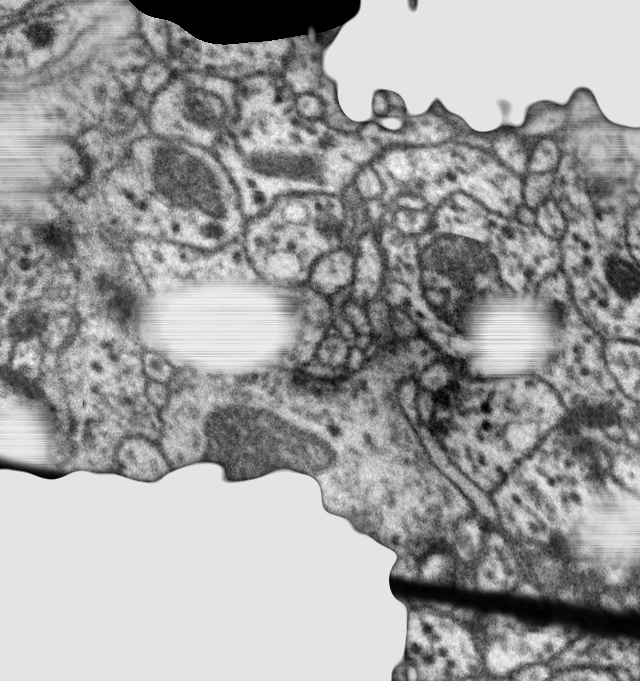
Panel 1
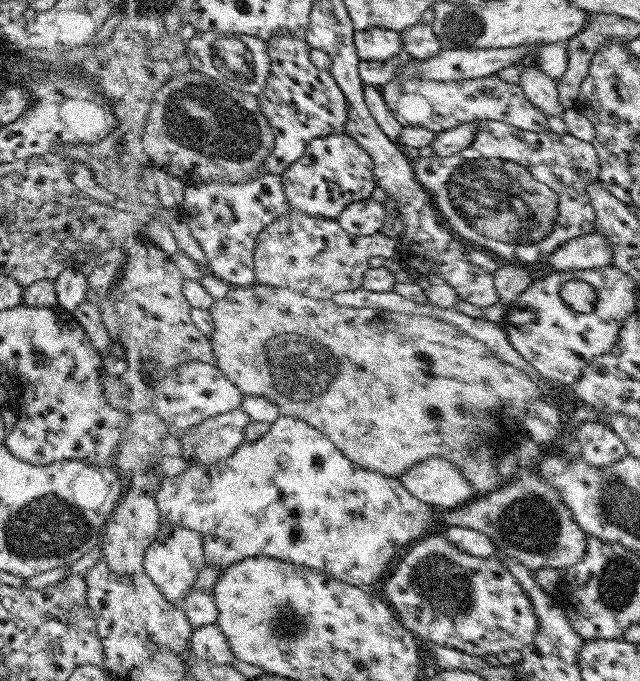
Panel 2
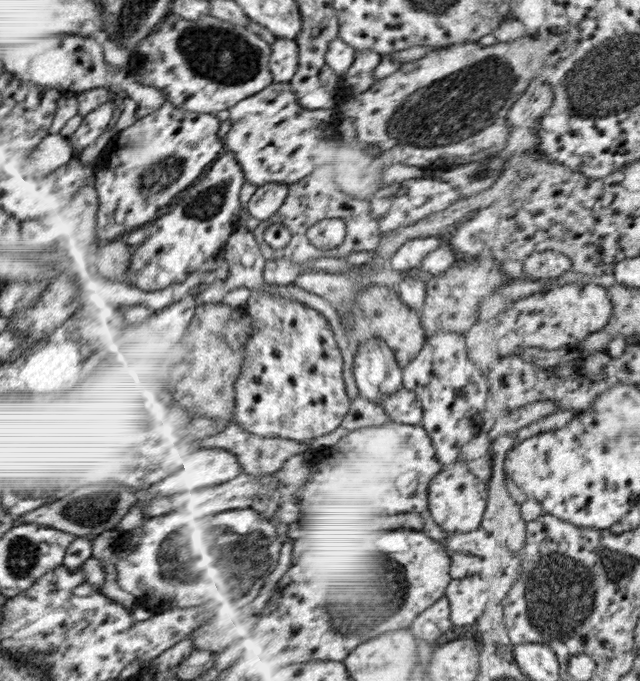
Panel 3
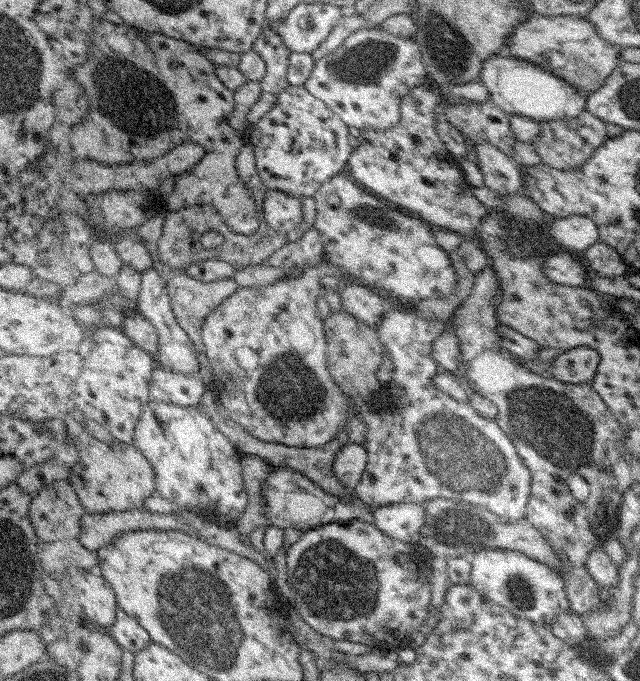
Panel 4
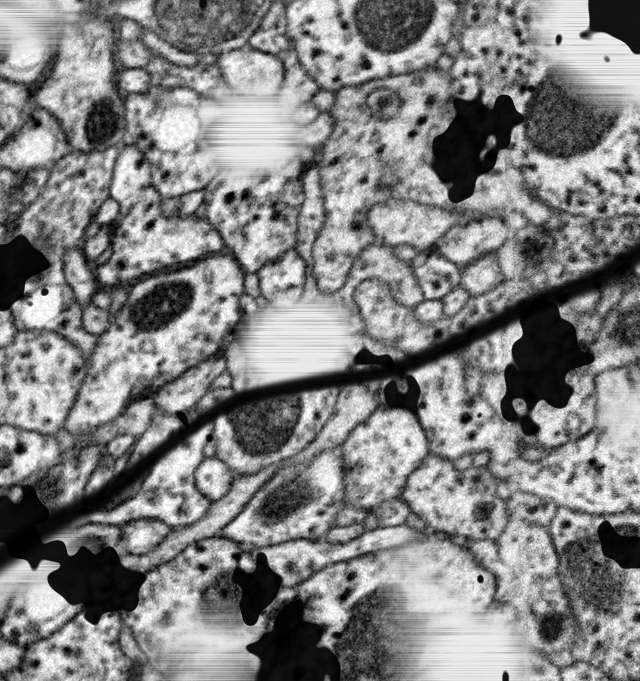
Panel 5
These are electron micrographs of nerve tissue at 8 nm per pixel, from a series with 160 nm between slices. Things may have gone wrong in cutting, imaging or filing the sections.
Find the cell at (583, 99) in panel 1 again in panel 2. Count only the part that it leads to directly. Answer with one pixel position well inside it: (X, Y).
(602, 29)

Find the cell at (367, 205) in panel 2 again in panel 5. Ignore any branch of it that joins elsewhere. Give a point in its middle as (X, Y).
(280, 282)

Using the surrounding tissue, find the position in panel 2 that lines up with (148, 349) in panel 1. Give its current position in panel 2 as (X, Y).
(192, 286)

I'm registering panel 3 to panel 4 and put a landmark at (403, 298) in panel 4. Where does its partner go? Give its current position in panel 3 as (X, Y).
(157, 298)

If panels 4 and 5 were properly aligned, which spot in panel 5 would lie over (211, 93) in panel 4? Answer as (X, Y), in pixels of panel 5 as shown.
(354, 135)

